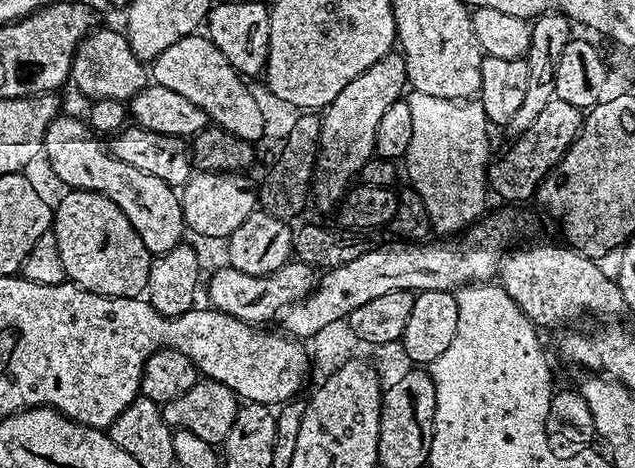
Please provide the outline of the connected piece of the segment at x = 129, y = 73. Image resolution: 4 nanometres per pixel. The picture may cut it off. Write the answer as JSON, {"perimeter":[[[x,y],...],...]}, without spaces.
{"perimeter":[[[96,28],[81,40],[73,56],[70,81],[87,97],[87,100],[104,98],[126,103],[149,82],[148,67],[135,55],[122,33]]]}

